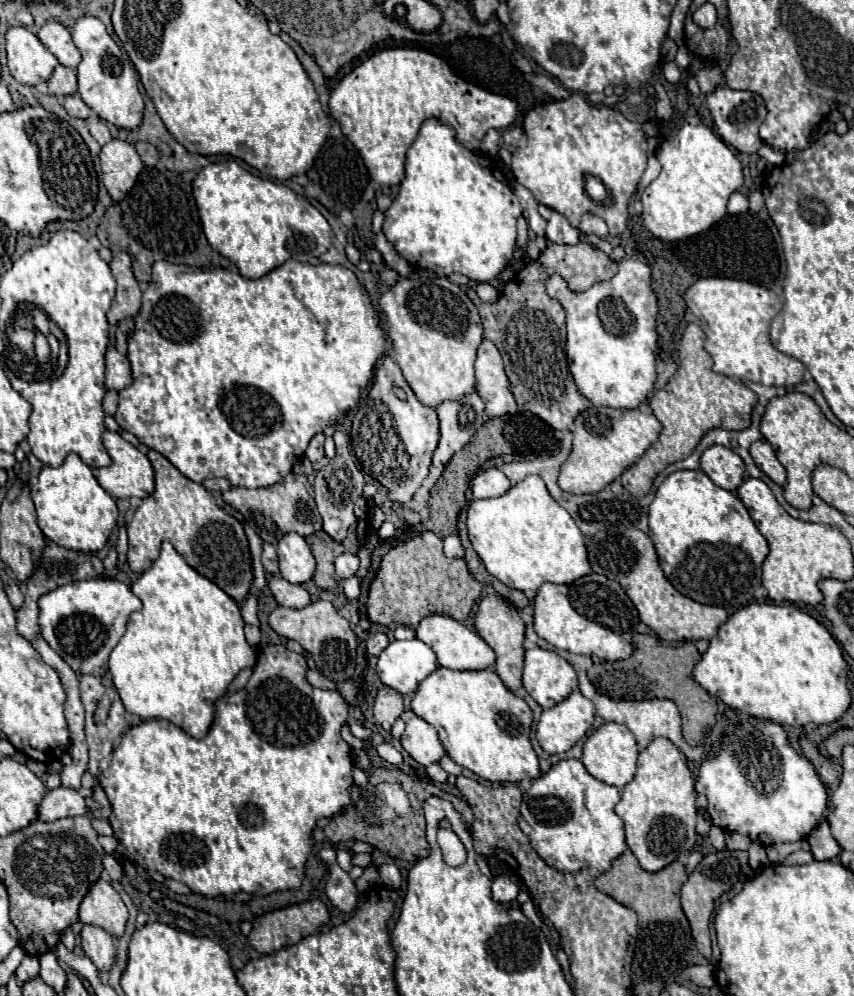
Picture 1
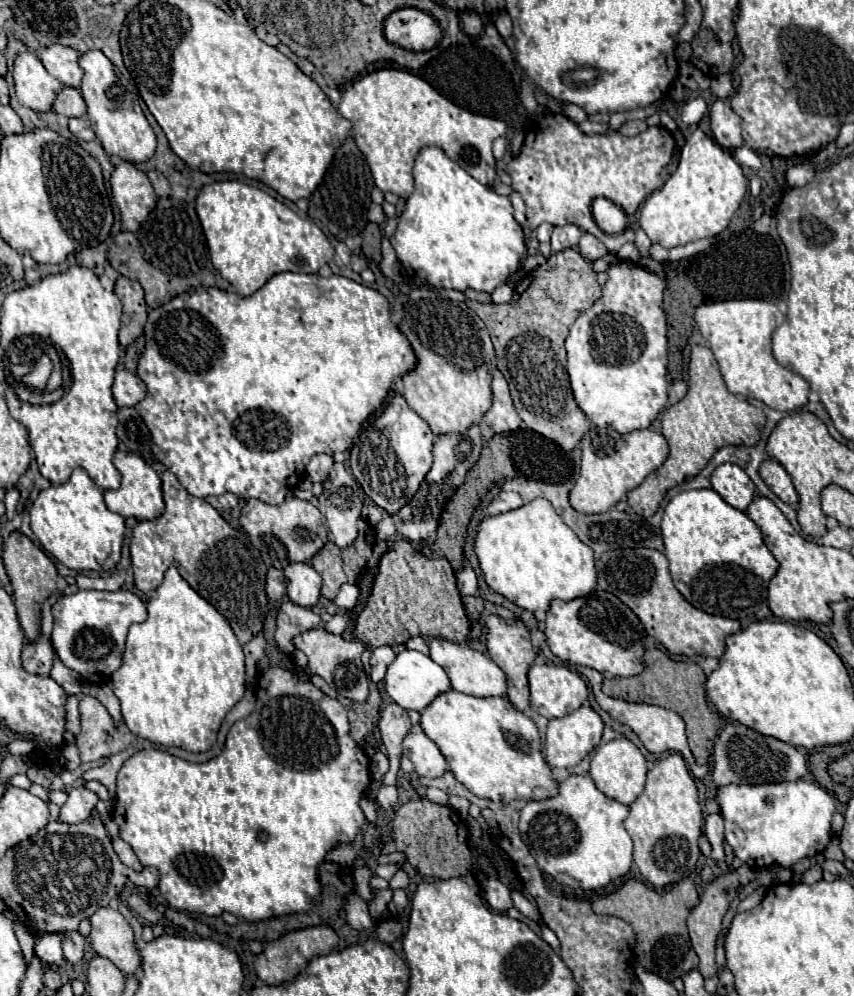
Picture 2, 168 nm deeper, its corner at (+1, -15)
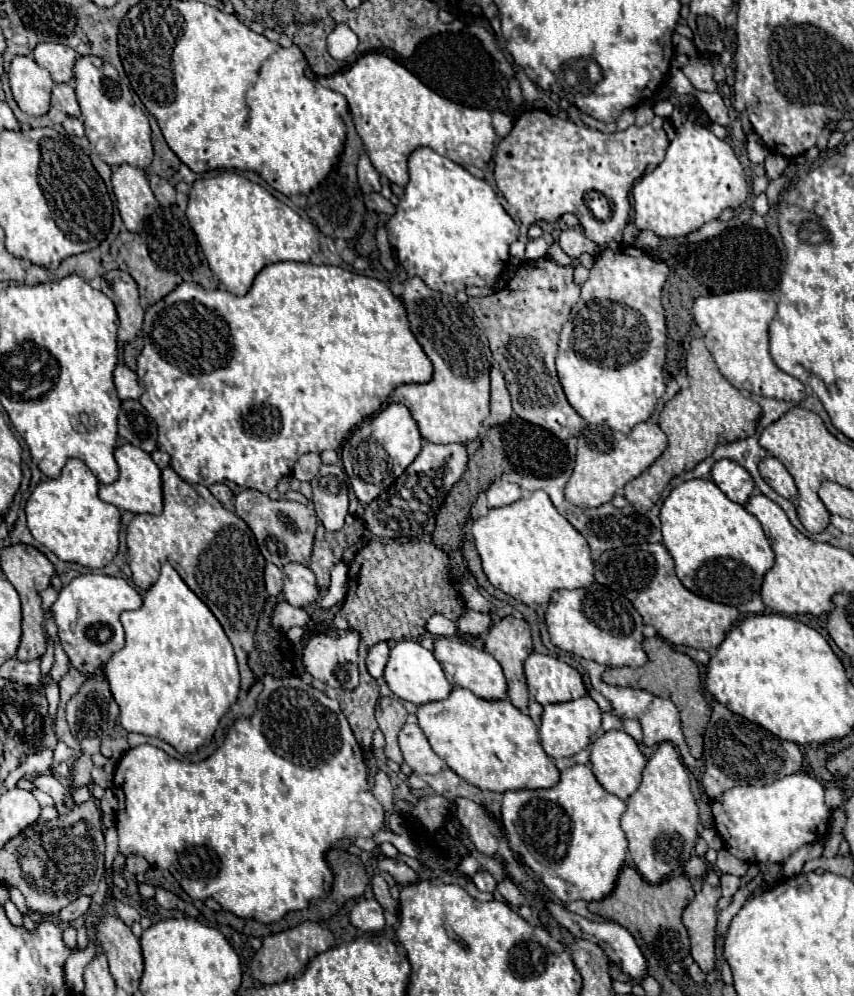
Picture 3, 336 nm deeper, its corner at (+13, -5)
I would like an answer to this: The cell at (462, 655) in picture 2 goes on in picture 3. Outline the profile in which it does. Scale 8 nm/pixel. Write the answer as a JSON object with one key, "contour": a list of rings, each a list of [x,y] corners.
{"contour":[[[437,638],[435,640],[435,658],[441,662],[447,680],[453,686],[461,686],[471,690],[475,696],[483,700],[507,700],[507,682],[501,670],[501,664],[485,650],[477,650],[469,642],[461,642],[457,638]]]}

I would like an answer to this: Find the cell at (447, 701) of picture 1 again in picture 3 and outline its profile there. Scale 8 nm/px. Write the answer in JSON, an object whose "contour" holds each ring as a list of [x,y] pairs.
{"contour":[[[453,688],[449,698],[419,706],[417,718],[433,752],[465,782],[481,790],[503,794],[507,790],[553,788],[559,782],[561,774],[553,758],[545,754],[537,726],[507,700],[489,702],[465,688]]]}

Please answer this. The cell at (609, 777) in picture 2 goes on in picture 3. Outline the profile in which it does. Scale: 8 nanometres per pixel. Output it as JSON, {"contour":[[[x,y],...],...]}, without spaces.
{"contour":[[[623,730],[605,732],[601,738],[597,738],[591,744],[591,770],[593,770],[593,774],[597,776],[599,784],[607,792],[619,796],[621,800],[627,800],[639,788],[645,764],[647,764],[647,758],[639,750],[637,742]]]}

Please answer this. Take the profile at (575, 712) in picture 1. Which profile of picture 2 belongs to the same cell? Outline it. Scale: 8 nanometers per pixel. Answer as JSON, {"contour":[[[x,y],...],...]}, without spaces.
{"contour":[[[581,706],[579,710],[571,712],[569,716],[555,718],[547,726],[547,736],[545,736],[545,760],[551,768],[571,768],[577,766],[599,742],[601,742],[601,732],[603,732],[603,720],[591,706]]]}

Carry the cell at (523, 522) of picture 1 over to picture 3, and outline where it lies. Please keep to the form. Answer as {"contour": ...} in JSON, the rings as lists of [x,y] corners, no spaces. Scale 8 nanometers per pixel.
{"contour":[[[543,490],[509,506],[491,508],[487,516],[473,522],[471,532],[489,582],[531,608],[547,604],[553,590],[587,588],[593,582],[587,540],[557,512]]]}

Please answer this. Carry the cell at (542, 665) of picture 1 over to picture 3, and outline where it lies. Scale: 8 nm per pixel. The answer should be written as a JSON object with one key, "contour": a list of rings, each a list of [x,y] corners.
{"contour":[[[533,652],[525,660],[525,676],[529,694],[543,706],[577,700],[587,694],[581,674],[567,662],[561,662],[549,654]]]}

